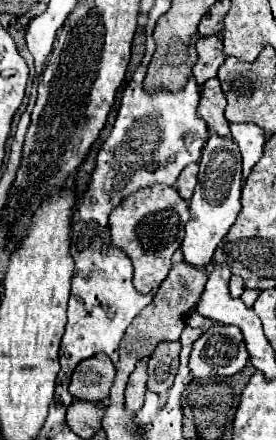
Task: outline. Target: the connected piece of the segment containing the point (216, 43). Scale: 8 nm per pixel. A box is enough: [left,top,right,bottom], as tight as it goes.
[193,36,225,84]

